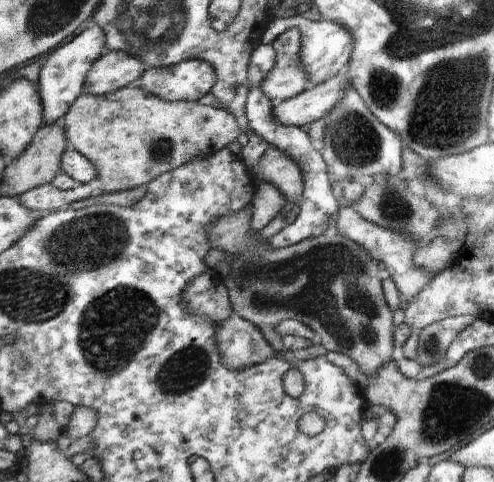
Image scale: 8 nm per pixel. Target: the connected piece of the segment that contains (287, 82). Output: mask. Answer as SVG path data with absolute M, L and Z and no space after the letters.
M296 27L284 31L271 42L276 51L276 62L260 88L273 103L288 100L309 86L300 58L301 44L301 29Z

